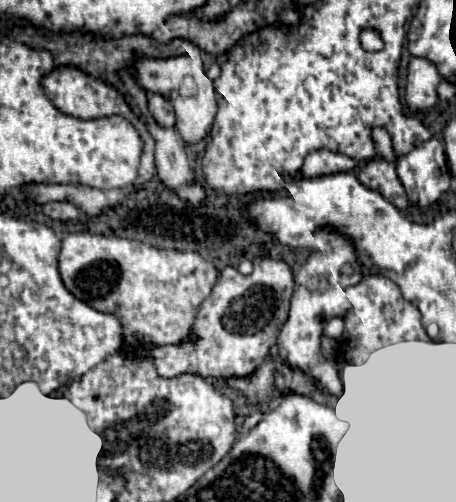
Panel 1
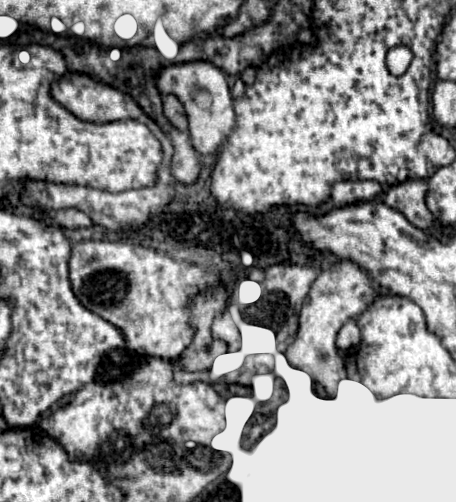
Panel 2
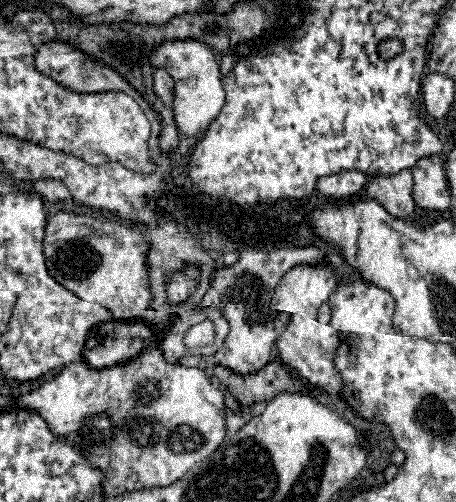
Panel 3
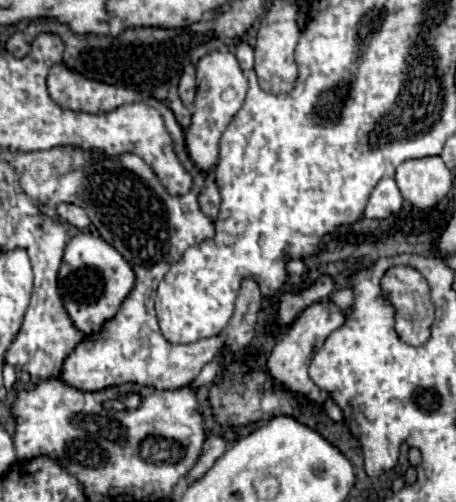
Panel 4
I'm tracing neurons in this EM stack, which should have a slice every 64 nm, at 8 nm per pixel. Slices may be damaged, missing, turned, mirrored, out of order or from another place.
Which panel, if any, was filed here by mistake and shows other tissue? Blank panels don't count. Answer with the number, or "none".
none

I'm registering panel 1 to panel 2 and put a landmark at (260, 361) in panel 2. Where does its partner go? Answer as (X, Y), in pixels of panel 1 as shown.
(247, 354)

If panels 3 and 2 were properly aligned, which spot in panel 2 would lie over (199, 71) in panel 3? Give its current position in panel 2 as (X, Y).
(209, 92)

